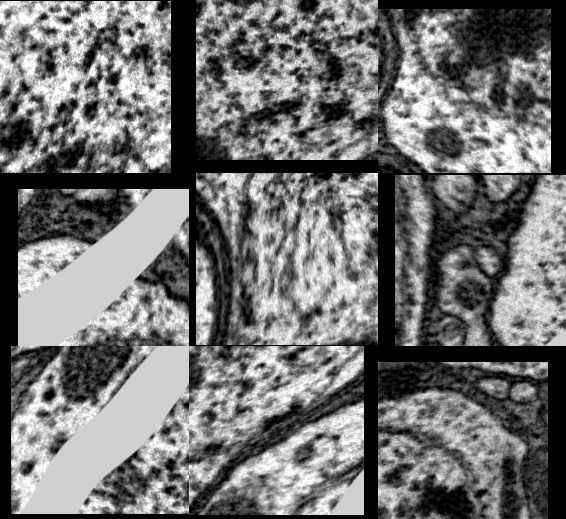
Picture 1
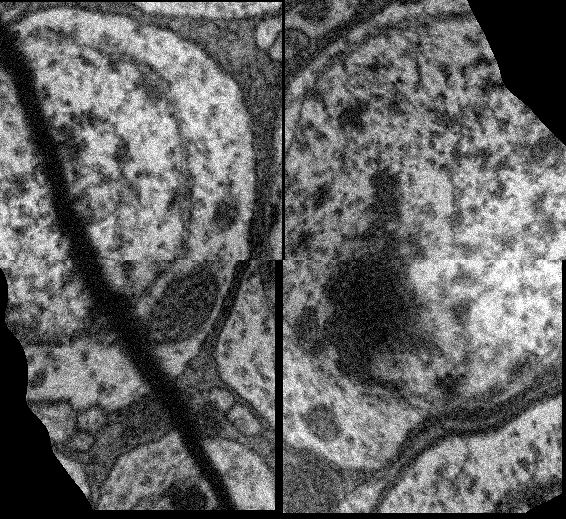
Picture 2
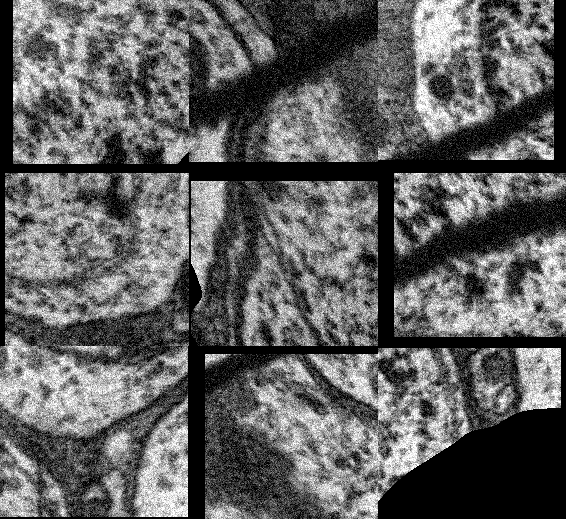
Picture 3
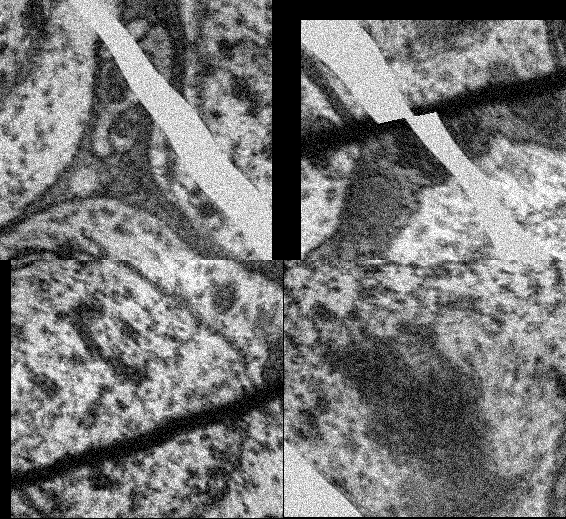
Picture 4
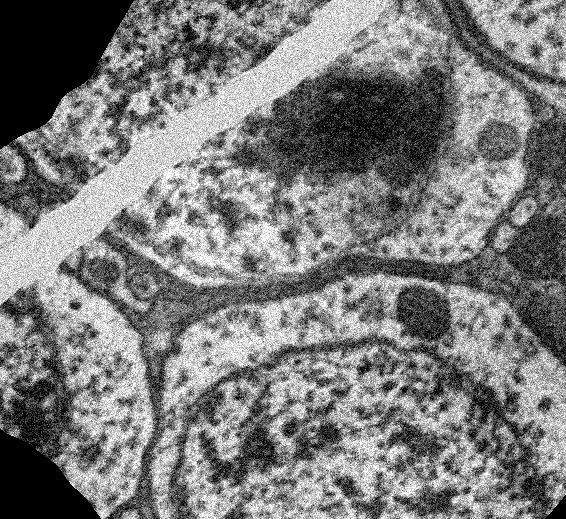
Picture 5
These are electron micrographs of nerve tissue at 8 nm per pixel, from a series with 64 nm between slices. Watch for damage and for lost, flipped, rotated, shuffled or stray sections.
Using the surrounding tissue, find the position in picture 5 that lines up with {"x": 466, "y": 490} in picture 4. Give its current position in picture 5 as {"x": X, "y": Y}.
{"x": 415, "y": 122}

